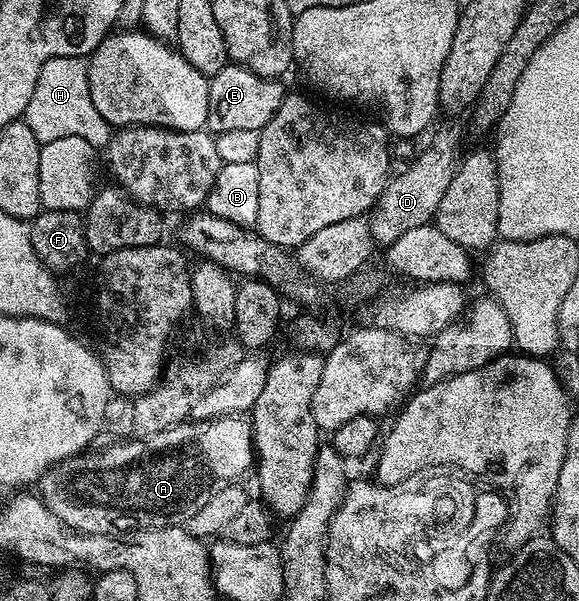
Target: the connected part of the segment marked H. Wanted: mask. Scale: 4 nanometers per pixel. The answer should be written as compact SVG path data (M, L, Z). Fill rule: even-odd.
M53 58L43 64L36 88L32 88L32 100L28 100L24 121L32 132L36 132L36 140L40 143L80 136L95 148L102 148L112 133L112 127L103 120L100 112L96 112L96 104L92 104L90 72L87 63L80 58Z

